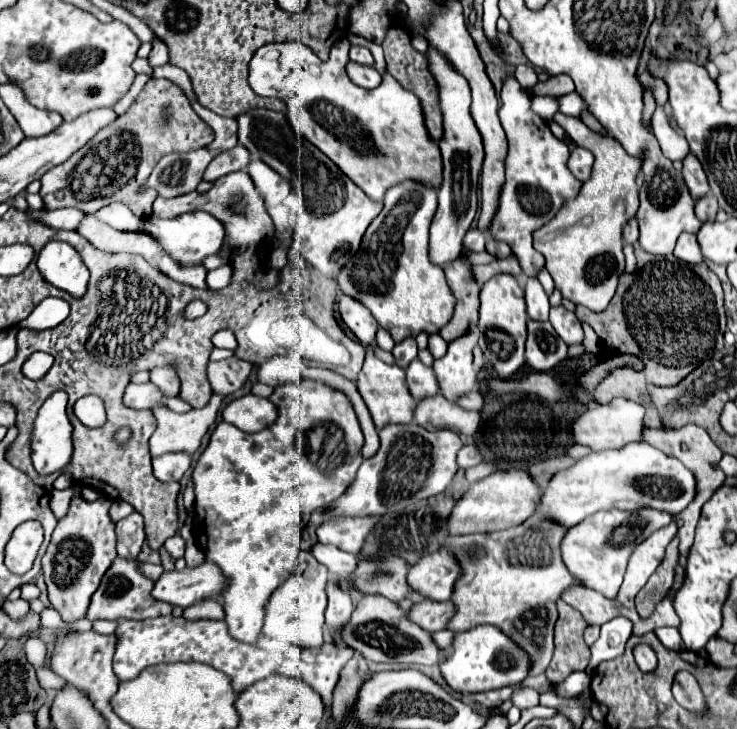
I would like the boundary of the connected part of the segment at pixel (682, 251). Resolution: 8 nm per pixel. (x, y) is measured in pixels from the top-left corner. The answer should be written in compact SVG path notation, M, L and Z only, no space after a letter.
M681 234L679 242L675 246L675 256L689 262L689 264L699 264L703 260L703 256L699 252L697 236L695 234Z

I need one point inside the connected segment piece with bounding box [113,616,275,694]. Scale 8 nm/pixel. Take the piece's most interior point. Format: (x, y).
(140, 643)

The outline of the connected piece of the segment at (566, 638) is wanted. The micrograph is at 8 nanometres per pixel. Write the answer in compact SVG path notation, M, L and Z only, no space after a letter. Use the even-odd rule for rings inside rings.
M559 600L557 610L559 610L559 620L555 626L555 654L545 672L547 680L553 686L561 684L571 672L585 670L589 662L589 646L583 640L587 622L575 608L565 604L563 600ZM567 624L569 624L569 634L567 634Z

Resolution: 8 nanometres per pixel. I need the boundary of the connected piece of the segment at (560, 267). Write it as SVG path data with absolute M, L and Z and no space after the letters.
M557 112L553 120L563 126L577 146L593 152L595 164L593 174L583 184L579 196L567 200L557 216L535 232L535 248L545 256L545 266L563 298L569 298L573 304L581 304L589 310L603 312L615 294L617 278L625 270L621 228L639 208L635 178L641 172L643 160L629 156L611 136L591 132L579 118Z

